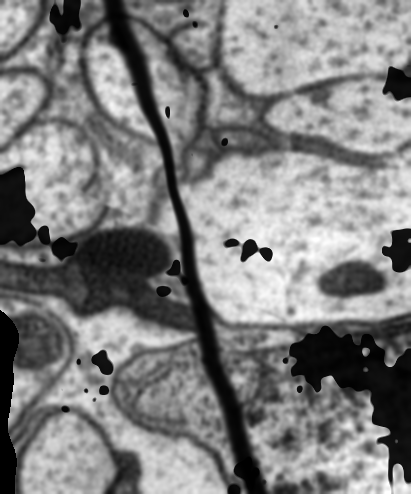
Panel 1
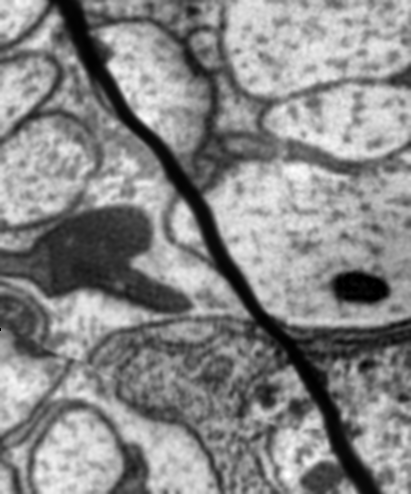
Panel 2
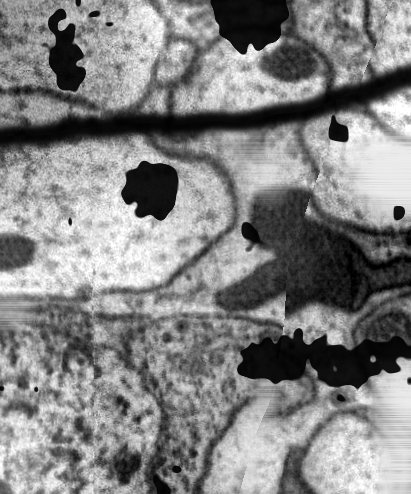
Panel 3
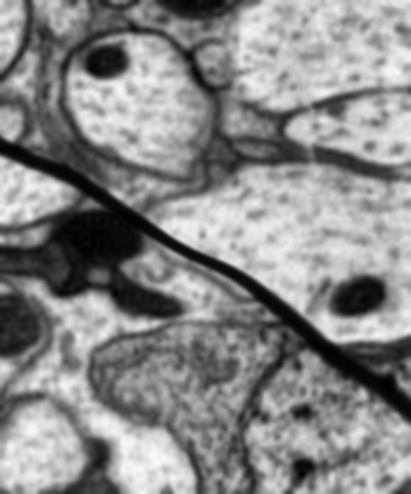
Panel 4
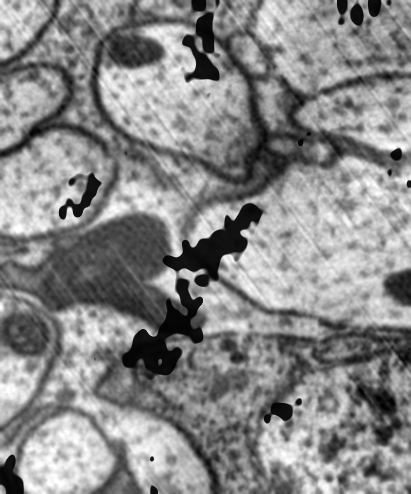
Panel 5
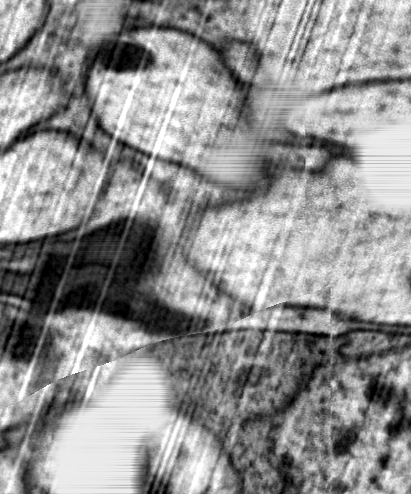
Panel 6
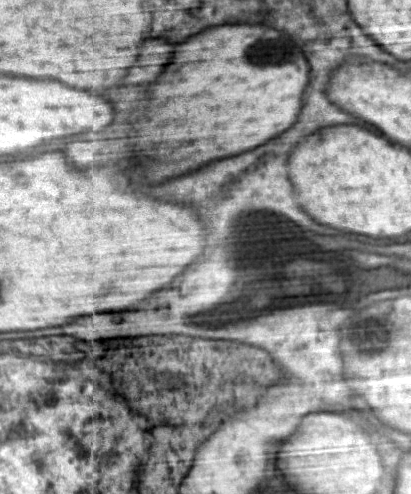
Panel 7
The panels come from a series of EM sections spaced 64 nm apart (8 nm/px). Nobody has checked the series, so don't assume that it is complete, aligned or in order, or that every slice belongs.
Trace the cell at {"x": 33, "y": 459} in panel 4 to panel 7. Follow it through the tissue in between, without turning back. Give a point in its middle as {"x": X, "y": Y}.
{"x": 328, "y": 459}

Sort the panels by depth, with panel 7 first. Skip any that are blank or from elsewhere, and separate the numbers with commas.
7, 6, 5, 3, 2, 1, 4

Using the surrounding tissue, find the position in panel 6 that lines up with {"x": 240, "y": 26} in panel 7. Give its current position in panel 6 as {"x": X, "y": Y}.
{"x": 157, "y": 31}

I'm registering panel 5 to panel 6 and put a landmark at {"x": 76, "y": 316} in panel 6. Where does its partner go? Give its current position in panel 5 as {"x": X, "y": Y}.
{"x": 89, "y": 311}

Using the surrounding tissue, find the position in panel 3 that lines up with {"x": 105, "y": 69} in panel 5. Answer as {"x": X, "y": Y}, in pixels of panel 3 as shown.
{"x": 313, "y": 86}

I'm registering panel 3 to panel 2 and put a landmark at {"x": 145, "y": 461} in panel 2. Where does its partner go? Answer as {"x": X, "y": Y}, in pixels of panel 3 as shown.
{"x": 290, "y": 466}

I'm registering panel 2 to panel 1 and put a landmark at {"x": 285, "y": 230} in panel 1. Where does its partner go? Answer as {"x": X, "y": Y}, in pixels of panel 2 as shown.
{"x": 283, "y": 237}

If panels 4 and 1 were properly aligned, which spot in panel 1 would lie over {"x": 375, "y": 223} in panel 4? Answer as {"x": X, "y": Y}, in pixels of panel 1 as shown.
{"x": 357, "y": 211}

